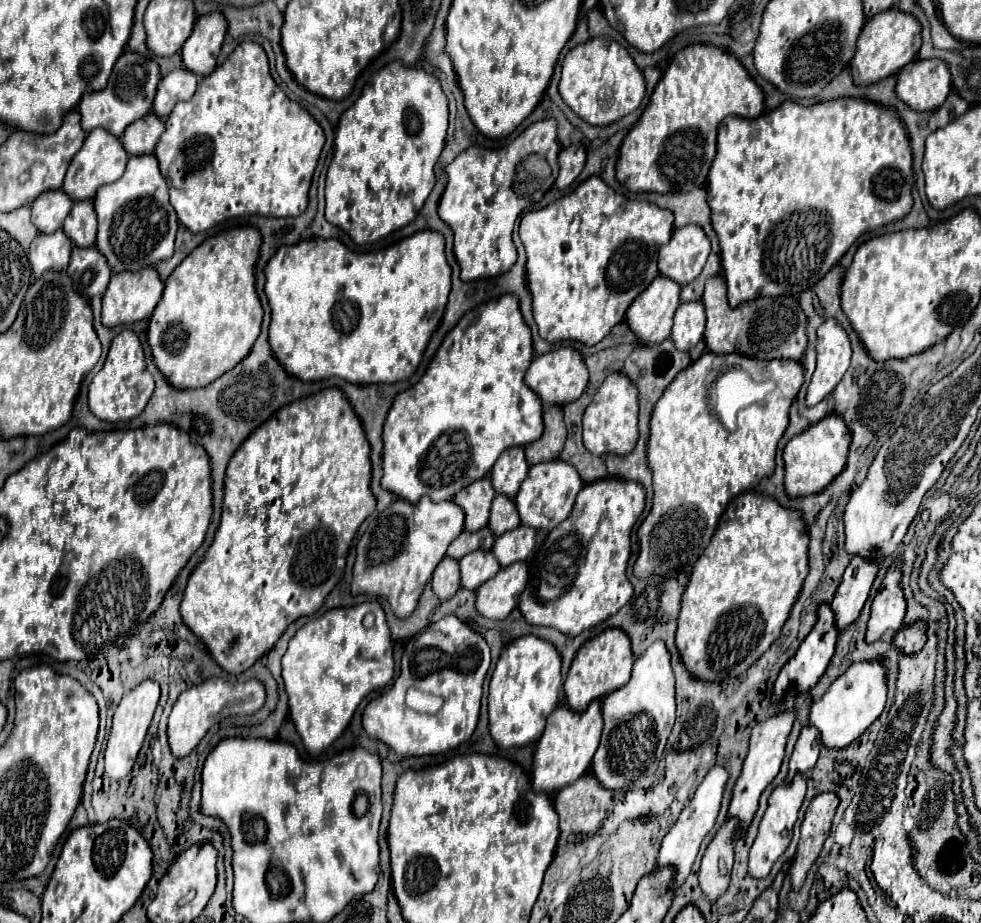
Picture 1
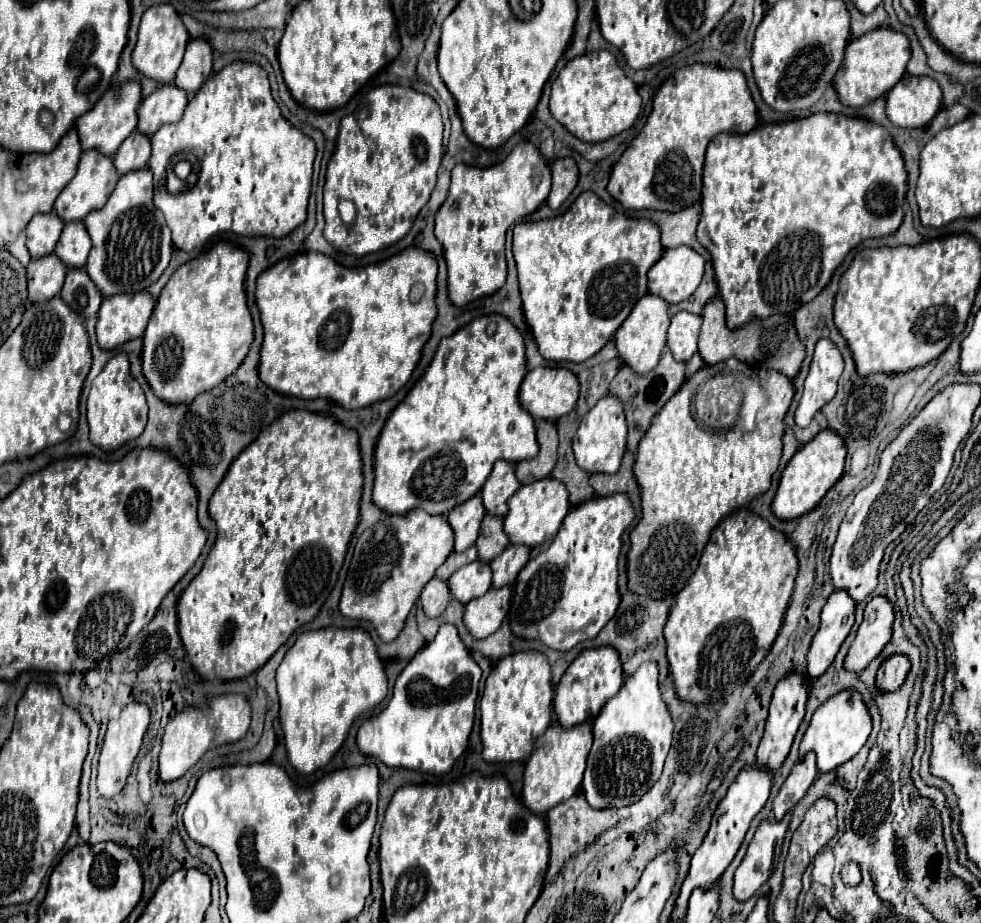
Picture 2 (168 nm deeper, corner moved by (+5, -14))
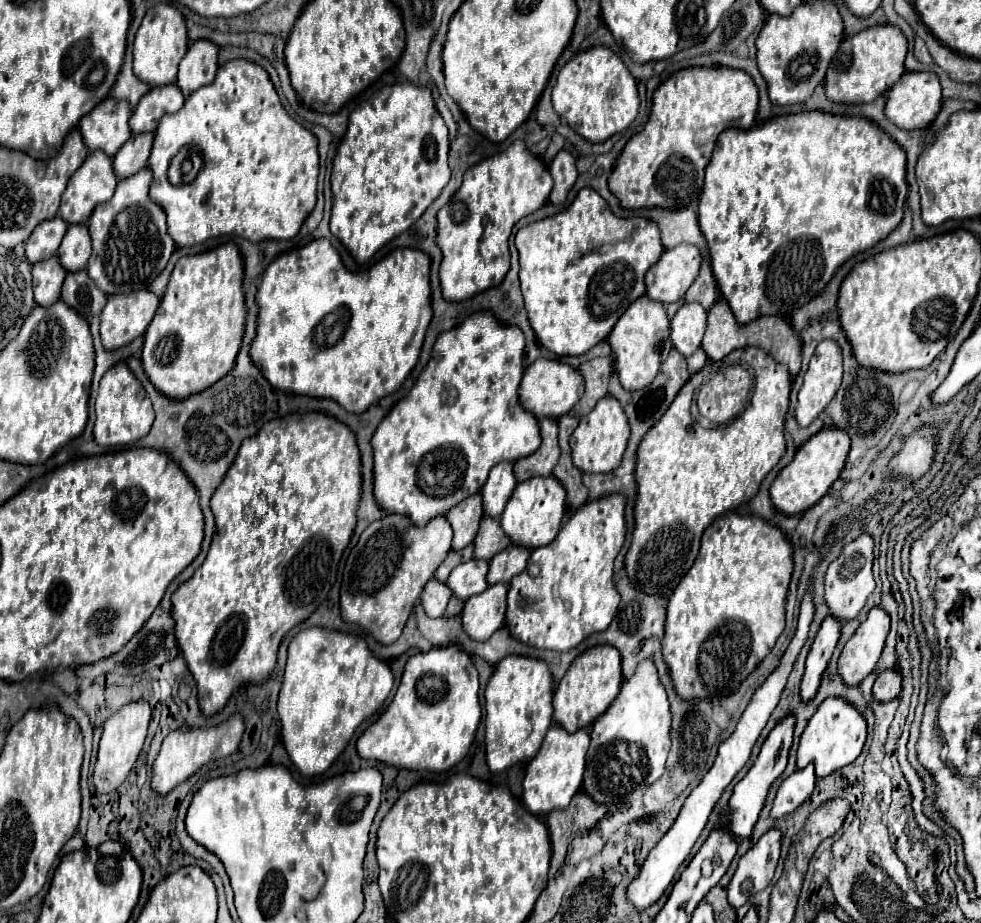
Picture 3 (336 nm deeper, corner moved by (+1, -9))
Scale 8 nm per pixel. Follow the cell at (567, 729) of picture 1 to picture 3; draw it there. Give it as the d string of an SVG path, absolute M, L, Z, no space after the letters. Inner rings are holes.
M552 725L548 729L540 751L528 763L526 777L522 783L522 787L524 787L522 803L528 813L544 817L550 811L564 809L570 803L570 799L578 793L578 789L582 785L588 745L590 745L590 733L586 729L578 729L576 733L568 733L560 725Z

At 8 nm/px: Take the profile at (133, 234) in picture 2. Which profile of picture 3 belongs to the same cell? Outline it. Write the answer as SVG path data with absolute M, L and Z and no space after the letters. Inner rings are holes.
M148 167L132 177L120 179L114 197L98 205L88 219L92 255L86 271L106 295L146 289L162 273L176 247L166 233L166 215L148 197L150 183L152 173Z

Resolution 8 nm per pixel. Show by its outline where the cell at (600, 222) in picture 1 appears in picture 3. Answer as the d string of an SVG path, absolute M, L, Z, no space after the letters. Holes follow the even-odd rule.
M590 187L582 189L562 213L520 227L516 249L520 253L520 283L528 321L540 345L556 355L582 355L604 341L626 307L646 293L644 275L650 265L658 263L664 251L654 221L644 217L616 217L608 209L608 203Z

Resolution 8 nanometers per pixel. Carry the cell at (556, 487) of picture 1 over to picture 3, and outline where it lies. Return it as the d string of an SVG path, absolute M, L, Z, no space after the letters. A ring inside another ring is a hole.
M534 477L516 485L500 517L500 525L514 545L536 549L550 545L556 539L564 513L566 513L566 491L562 489L562 485L554 477Z

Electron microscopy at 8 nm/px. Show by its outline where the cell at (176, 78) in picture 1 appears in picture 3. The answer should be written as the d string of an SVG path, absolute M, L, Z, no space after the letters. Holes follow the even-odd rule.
M176 83L164 85L164 87L154 87L138 105L134 107L134 113L130 117L130 127L132 133L146 133L154 131L160 117L166 113L176 113L184 105L184 93Z

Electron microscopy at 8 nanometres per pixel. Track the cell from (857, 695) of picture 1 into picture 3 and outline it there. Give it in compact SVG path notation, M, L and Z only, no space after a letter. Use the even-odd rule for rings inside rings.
M830 697L818 707L818 711L808 721L808 725L800 737L800 743L798 743L796 765L798 765L798 769L804 769L808 763L814 763L816 777L828 777L834 771L842 769L844 765L850 765L862 753L864 741L866 741L864 717L848 701Z

